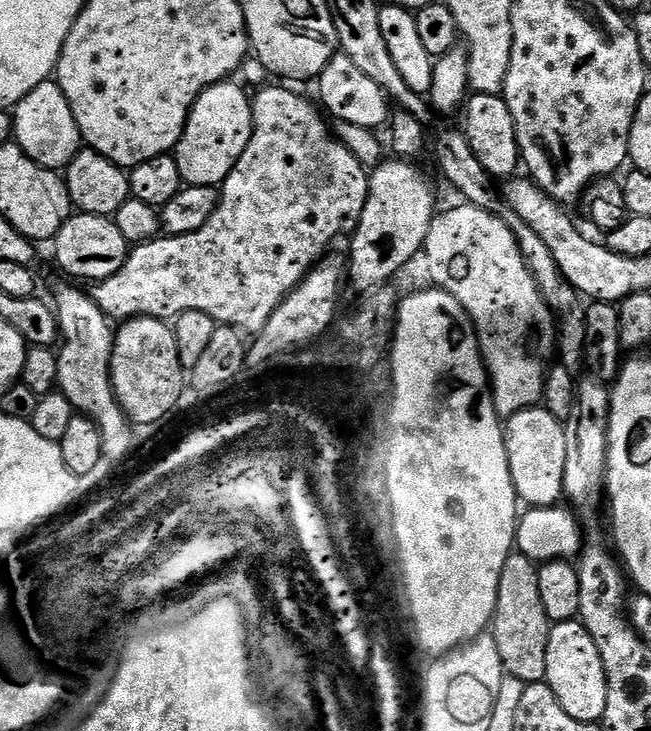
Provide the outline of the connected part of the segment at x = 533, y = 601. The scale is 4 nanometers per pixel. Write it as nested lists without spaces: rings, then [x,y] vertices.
[[[519,550],[513,551],[506,558],[506,566],[502,566],[502,578],[498,582],[498,602],[496,613],[492,615],[490,635],[498,646],[498,654],[502,658],[502,666],[509,677],[520,680],[521,685],[539,684],[546,674],[546,642],[550,621],[546,609],[542,607],[542,594],[538,590],[537,561],[526,558]]]

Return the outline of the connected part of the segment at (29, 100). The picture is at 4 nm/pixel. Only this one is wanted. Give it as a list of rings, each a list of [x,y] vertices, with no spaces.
[[[52,78],[34,86],[34,90],[26,94],[26,98],[16,103],[12,130],[16,145],[43,168],[67,169],[69,162],[82,150],[78,122],[74,122],[70,102],[66,102],[66,94],[62,94],[59,84]]]

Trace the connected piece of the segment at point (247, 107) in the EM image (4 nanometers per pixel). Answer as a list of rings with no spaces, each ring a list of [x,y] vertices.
[[[236,82],[215,84],[207,88],[188,115],[188,125],[174,149],[180,179],[185,185],[197,184],[207,188],[223,185],[250,142],[252,101],[249,93],[244,93],[238,85],[232,83]]]

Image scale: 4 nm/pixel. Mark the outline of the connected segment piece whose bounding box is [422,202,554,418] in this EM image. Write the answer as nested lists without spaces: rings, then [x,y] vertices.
[[[467,202],[442,212],[433,215],[422,249],[429,281],[458,298],[468,312],[488,372],[492,401],[501,417],[535,408],[544,399],[544,356],[554,352],[554,313],[524,261],[515,234],[499,215]]]

